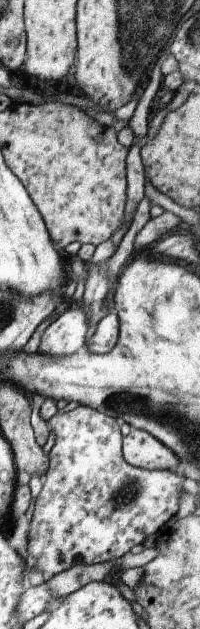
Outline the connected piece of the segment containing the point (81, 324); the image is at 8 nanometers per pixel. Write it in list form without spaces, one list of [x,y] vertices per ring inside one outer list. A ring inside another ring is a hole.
[[[64,304],[59,318],[41,336],[37,352],[51,356],[71,356],[85,345],[87,316],[81,305]]]

